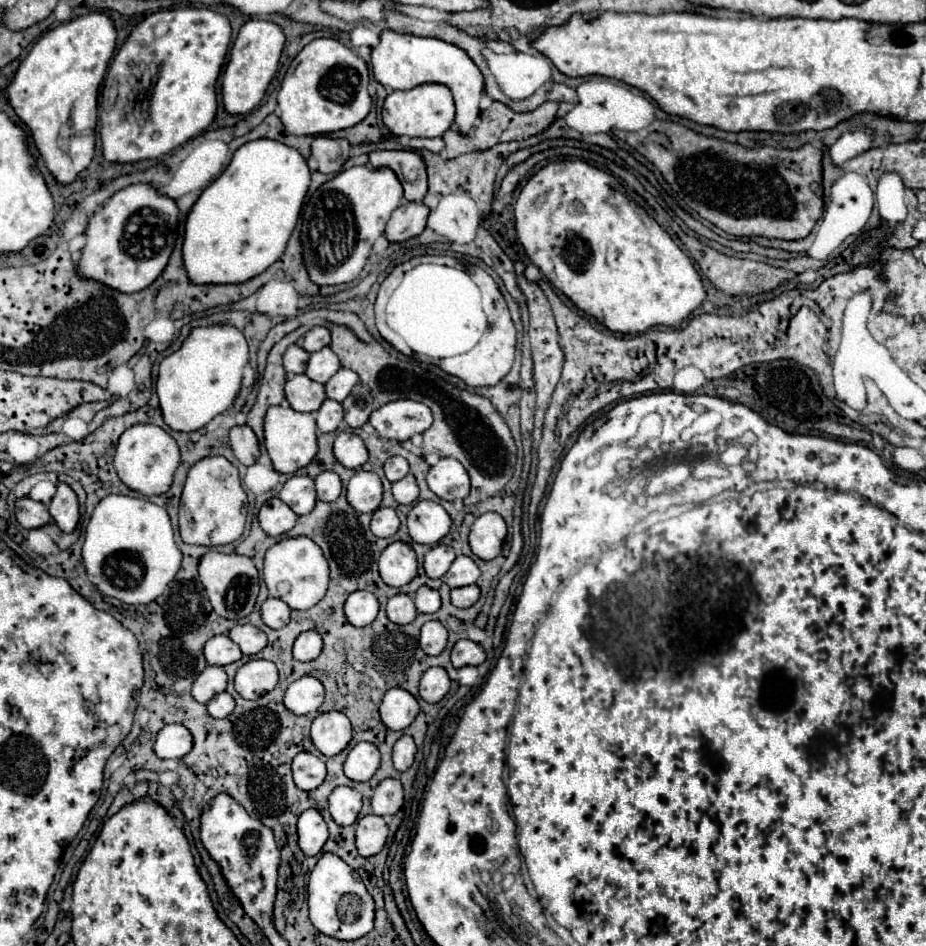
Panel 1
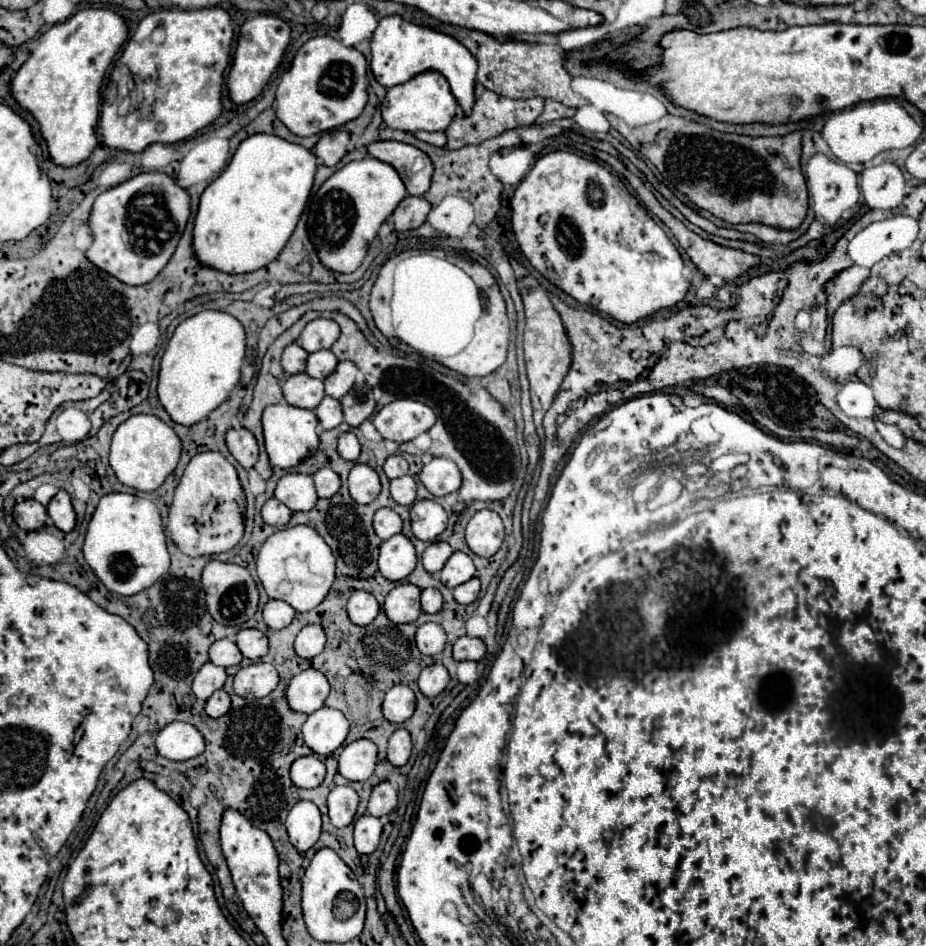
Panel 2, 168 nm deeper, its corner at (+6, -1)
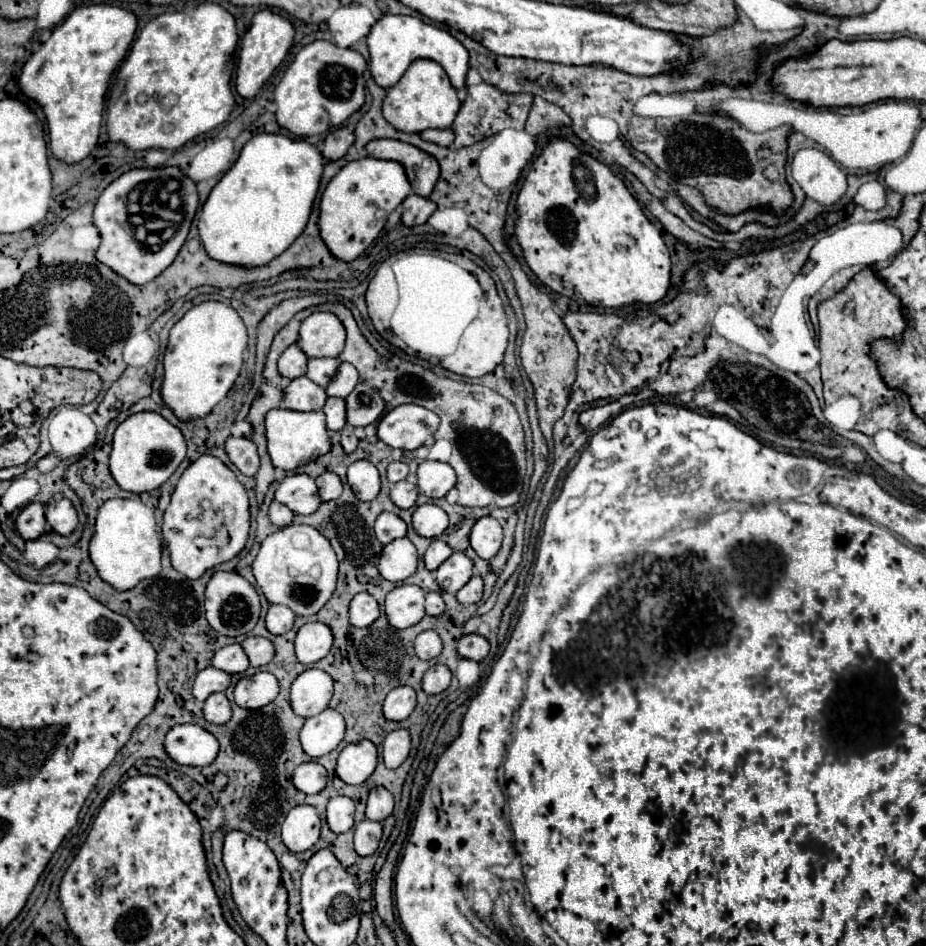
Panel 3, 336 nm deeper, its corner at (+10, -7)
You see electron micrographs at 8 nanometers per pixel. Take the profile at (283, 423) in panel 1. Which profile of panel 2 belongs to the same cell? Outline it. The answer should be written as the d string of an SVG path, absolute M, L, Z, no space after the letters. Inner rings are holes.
M287 403L269 405L263 411L263 435L265 435L265 449L273 467L291 469L297 467L303 459L313 455L319 445L317 435L317 417L309 409L299 409Z

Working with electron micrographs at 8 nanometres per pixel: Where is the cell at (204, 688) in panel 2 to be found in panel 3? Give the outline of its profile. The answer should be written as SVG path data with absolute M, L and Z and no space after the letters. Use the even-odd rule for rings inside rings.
M207 667L207 669L197 673L195 683L193 683L193 695L199 701L205 701L211 693L225 691L229 687L229 683L231 683L231 675L229 673L213 669L213 667Z

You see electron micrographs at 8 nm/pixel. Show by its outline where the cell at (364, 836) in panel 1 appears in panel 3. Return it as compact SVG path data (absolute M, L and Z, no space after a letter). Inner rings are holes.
M361 821L357 827L355 827L355 851L359 855L373 855L379 847L379 841L381 841L381 823L377 821Z

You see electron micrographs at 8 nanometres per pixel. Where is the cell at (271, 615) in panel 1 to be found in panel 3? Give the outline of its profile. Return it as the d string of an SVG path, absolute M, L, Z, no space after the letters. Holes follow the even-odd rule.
M269 605L265 621L267 621L269 633L283 635L283 633L287 633L287 631L293 629L295 613L289 607L285 607L285 605Z

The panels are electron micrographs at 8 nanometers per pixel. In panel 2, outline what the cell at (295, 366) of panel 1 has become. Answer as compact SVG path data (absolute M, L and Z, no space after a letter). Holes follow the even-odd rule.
M291 343L285 347L283 355L281 355L281 367L287 375L295 375L295 373L303 373L305 371L305 361L307 361L307 351L297 345L297 343Z

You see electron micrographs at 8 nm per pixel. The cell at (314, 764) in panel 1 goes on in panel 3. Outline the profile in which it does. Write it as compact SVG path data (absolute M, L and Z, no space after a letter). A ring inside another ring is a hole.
M315 761L311 763L303 763L295 769L293 773L293 783L299 791L313 795L323 791L323 787L327 785L327 769Z

